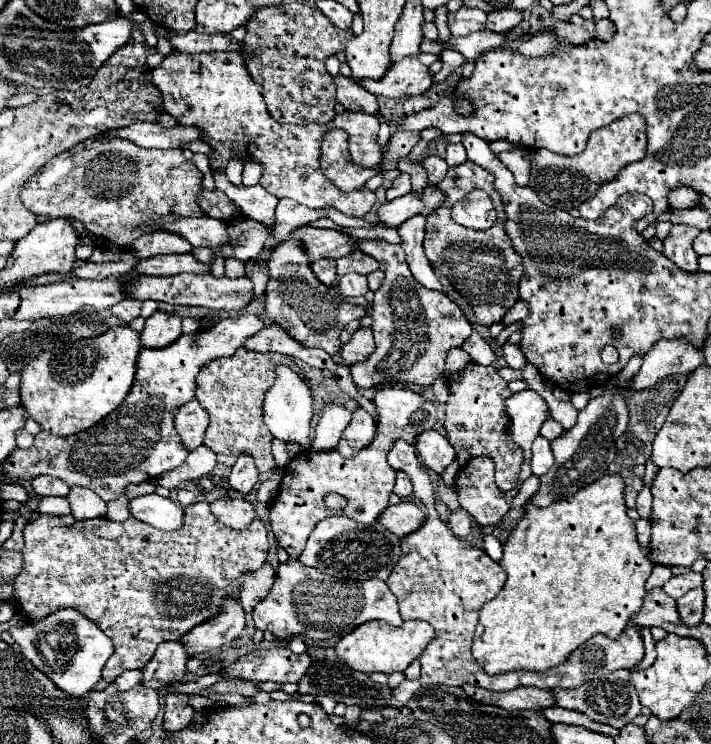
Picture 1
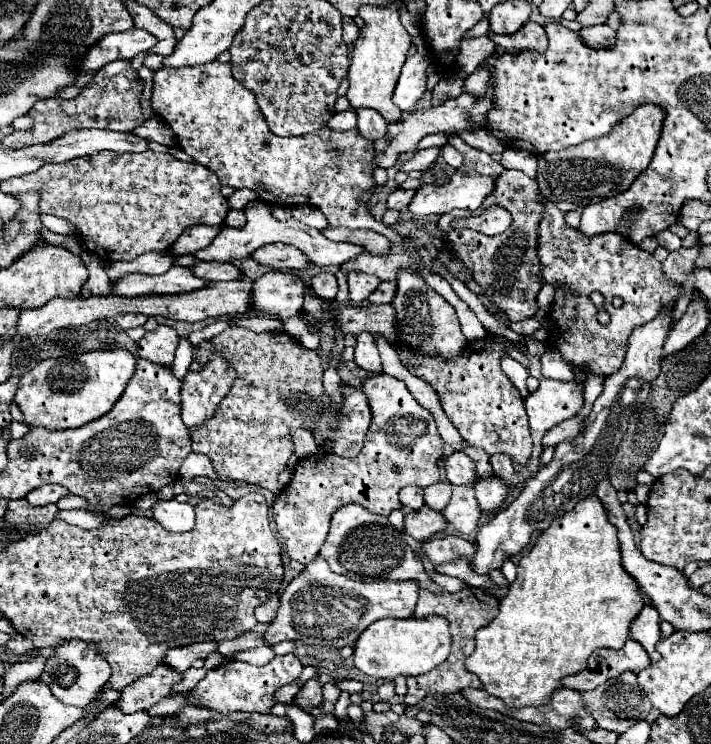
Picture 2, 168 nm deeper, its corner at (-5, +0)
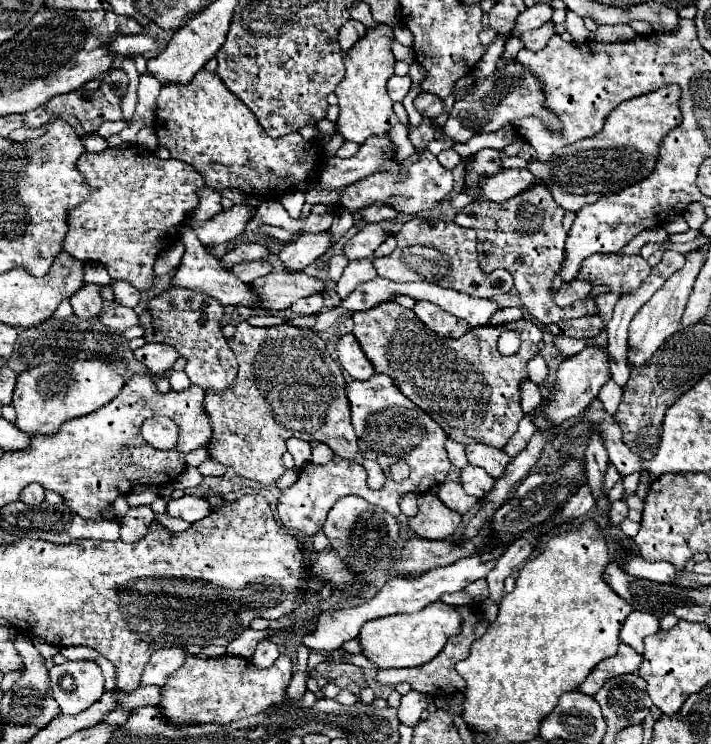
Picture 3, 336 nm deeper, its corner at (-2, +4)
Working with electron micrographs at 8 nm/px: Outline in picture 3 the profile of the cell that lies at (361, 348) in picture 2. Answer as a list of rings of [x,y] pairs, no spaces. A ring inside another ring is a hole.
[[[344,335],[338,345],[336,345],[336,353],[338,353],[338,361],[340,365],[354,377],[354,379],[368,379],[374,375],[372,371],[372,363],[364,357],[364,351],[360,349],[360,343],[356,343],[356,337]]]

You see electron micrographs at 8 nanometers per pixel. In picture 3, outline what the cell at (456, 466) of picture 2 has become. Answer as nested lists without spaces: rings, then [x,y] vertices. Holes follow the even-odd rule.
[[[466,465],[460,469],[460,485],[464,487],[464,491],[468,495],[474,495],[474,497],[484,497],[486,491],[490,491],[494,479],[480,467],[476,465]]]

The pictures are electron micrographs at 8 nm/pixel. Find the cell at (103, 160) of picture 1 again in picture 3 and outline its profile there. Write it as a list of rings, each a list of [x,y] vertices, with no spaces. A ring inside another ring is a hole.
[[[130,145],[130,147],[108,147],[104,153],[82,153],[78,163],[78,173],[88,181],[90,195],[84,205],[78,205],[68,213],[68,233],[64,241],[64,251],[84,263],[100,263],[108,269],[110,277],[126,279],[136,289],[146,291],[152,287],[154,271],[152,265],[156,255],[178,241],[178,229],[188,219],[188,215],[198,207],[198,191],[206,189],[204,177],[196,173],[188,163],[176,159],[160,159],[152,151]]]

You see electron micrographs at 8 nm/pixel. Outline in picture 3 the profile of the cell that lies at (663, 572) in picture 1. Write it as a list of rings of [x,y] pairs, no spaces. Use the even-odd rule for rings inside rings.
[[[634,611],[628,615],[628,619],[622,625],[620,641],[636,649],[638,653],[644,653],[644,637],[654,635],[660,631],[659,620],[652,617],[652,613]]]

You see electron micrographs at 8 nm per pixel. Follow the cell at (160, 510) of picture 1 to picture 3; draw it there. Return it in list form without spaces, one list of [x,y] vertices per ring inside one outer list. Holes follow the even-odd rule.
[[[184,495],[180,499],[172,499],[166,505],[166,513],[176,519],[184,519],[188,523],[198,521],[208,513],[208,501],[200,495]]]

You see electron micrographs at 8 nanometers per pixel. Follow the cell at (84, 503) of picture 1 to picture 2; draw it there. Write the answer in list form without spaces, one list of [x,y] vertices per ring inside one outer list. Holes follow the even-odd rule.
[[[67,495],[67,497],[63,497],[63,499],[57,501],[57,507],[59,509],[81,509],[81,507],[85,507],[85,501],[81,501],[81,497]]]

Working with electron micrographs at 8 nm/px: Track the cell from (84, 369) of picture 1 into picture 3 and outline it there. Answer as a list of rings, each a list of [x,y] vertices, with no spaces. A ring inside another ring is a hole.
[[[84,359],[68,365],[44,363],[34,369],[22,371],[14,389],[16,425],[24,433],[56,433],[58,427],[82,415],[88,415],[110,403],[122,389],[124,379],[102,359]]]

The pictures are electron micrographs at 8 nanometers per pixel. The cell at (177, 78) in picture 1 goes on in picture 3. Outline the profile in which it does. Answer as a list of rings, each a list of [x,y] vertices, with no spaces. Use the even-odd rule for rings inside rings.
[[[200,69],[188,85],[162,85],[156,117],[158,119],[154,125],[158,143],[168,147],[174,159],[190,163],[198,173],[202,173],[206,185],[216,191],[234,187],[252,197],[266,195],[266,199],[282,199],[290,189],[296,189],[308,181],[316,181],[326,161],[322,139],[308,141],[300,133],[290,133],[278,139],[268,137],[262,125],[256,121],[256,115],[224,83],[220,83],[218,73],[208,69]]]

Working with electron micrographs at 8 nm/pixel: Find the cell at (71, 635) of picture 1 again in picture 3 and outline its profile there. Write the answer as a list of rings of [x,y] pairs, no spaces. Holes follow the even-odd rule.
[[[66,661],[50,669],[52,695],[62,713],[76,715],[104,693],[104,677],[96,661]]]

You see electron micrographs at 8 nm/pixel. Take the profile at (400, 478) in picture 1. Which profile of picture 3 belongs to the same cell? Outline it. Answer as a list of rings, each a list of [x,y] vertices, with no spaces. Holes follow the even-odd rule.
[[[406,493],[404,497],[400,497],[400,509],[406,517],[412,517],[418,513],[418,505],[416,505],[416,493]]]

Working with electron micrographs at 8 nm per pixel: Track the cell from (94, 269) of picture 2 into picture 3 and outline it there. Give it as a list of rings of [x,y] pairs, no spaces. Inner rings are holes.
[[[86,283],[78,293],[70,297],[70,305],[74,309],[74,315],[80,319],[92,319],[98,317],[102,309],[102,285],[98,283]]]

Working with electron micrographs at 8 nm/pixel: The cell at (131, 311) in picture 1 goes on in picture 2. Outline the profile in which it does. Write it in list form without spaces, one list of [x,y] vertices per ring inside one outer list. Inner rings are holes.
[[[127,313],[127,315],[119,315],[119,317],[115,317],[117,325],[119,325],[123,331],[127,331],[127,329],[133,329],[133,327],[143,327],[147,319],[149,319],[149,317],[135,315],[135,313]]]

